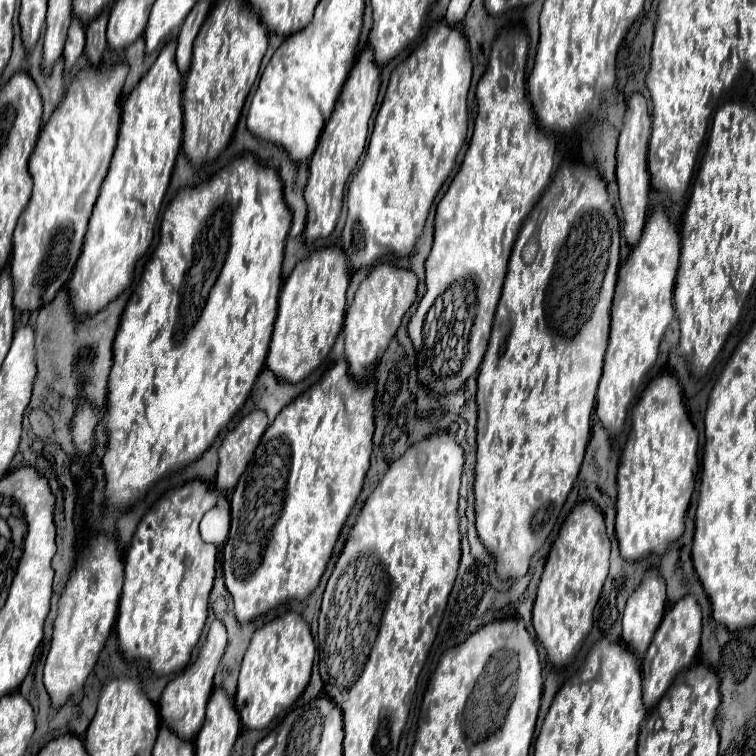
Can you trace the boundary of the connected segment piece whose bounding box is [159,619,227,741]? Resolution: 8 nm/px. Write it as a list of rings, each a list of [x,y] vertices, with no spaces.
[[[215,619],[211,623],[207,641],[201,647],[197,659],[181,675],[177,675],[173,681],[169,681],[161,695],[159,715],[163,719],[163,725],[167,725],[175,735],[181,735],[181,739],[185,739],[185,741],[195,741],[197,731],[201,729],[201,725],[205,721],[205,707],[213,693],[213,675],[223,657],[225,647],[227,647],[227,629],[219,619]]]

